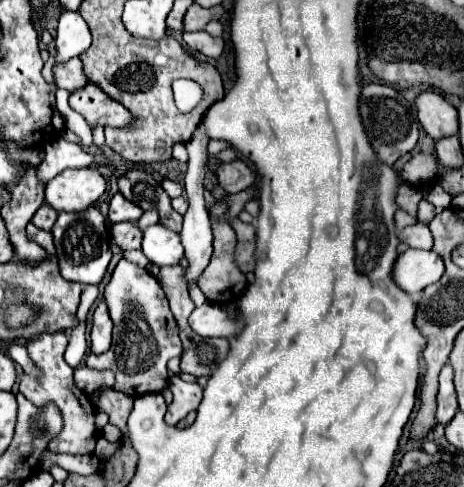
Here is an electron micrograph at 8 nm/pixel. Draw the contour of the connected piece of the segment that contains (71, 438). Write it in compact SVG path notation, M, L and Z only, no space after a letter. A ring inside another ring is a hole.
M64 330L54 332L54 334L40 334L40 336L32 336L26 340L26 350L30 360L34 362L34 366L38 368L38 376L30 376L30 374L22 374L20 376L20 392L34 402L36 406L44 406L46 402L54 402L64 418L64 428L60 432L60 436L56 436L50 444L48 450L54 454L92 454L94 446L96 446L96 426L94 426L94 404L90 400L90 396L86 392L82 392L76 384L74 384L74 376L72 376L72 368L64 362L64 350L68 346L68 336Z

